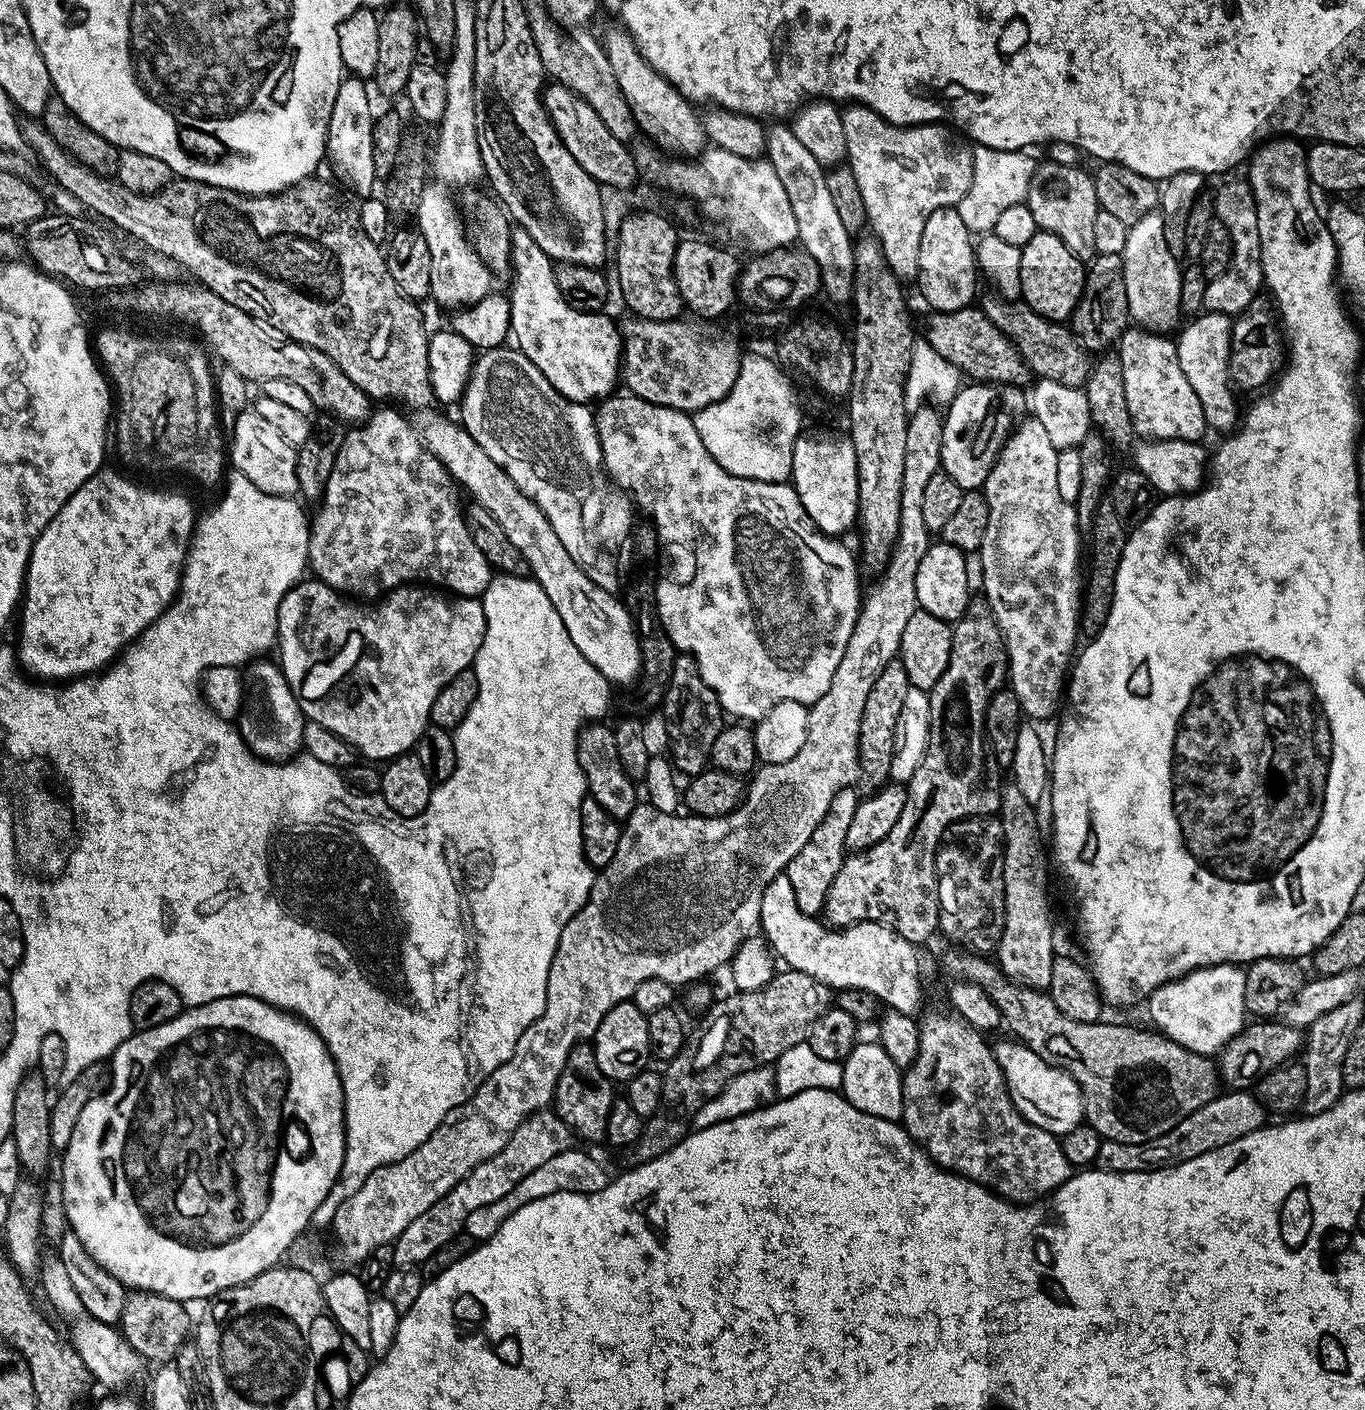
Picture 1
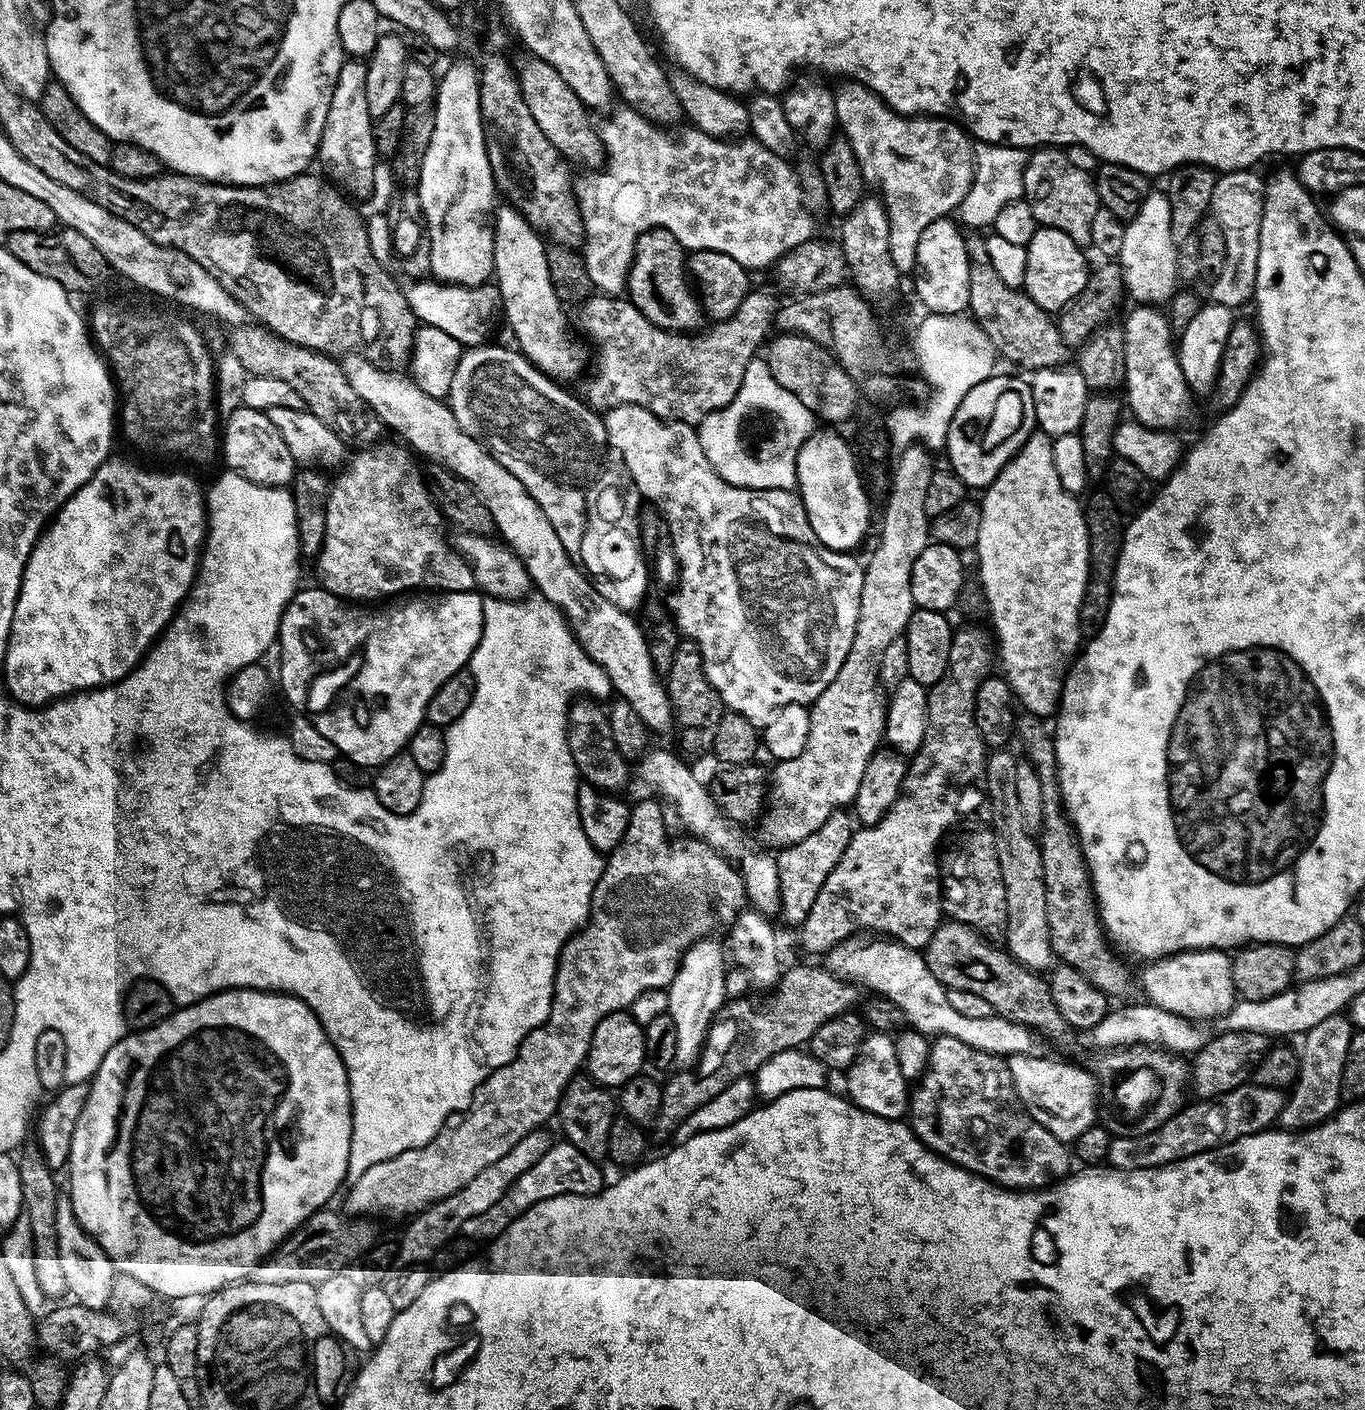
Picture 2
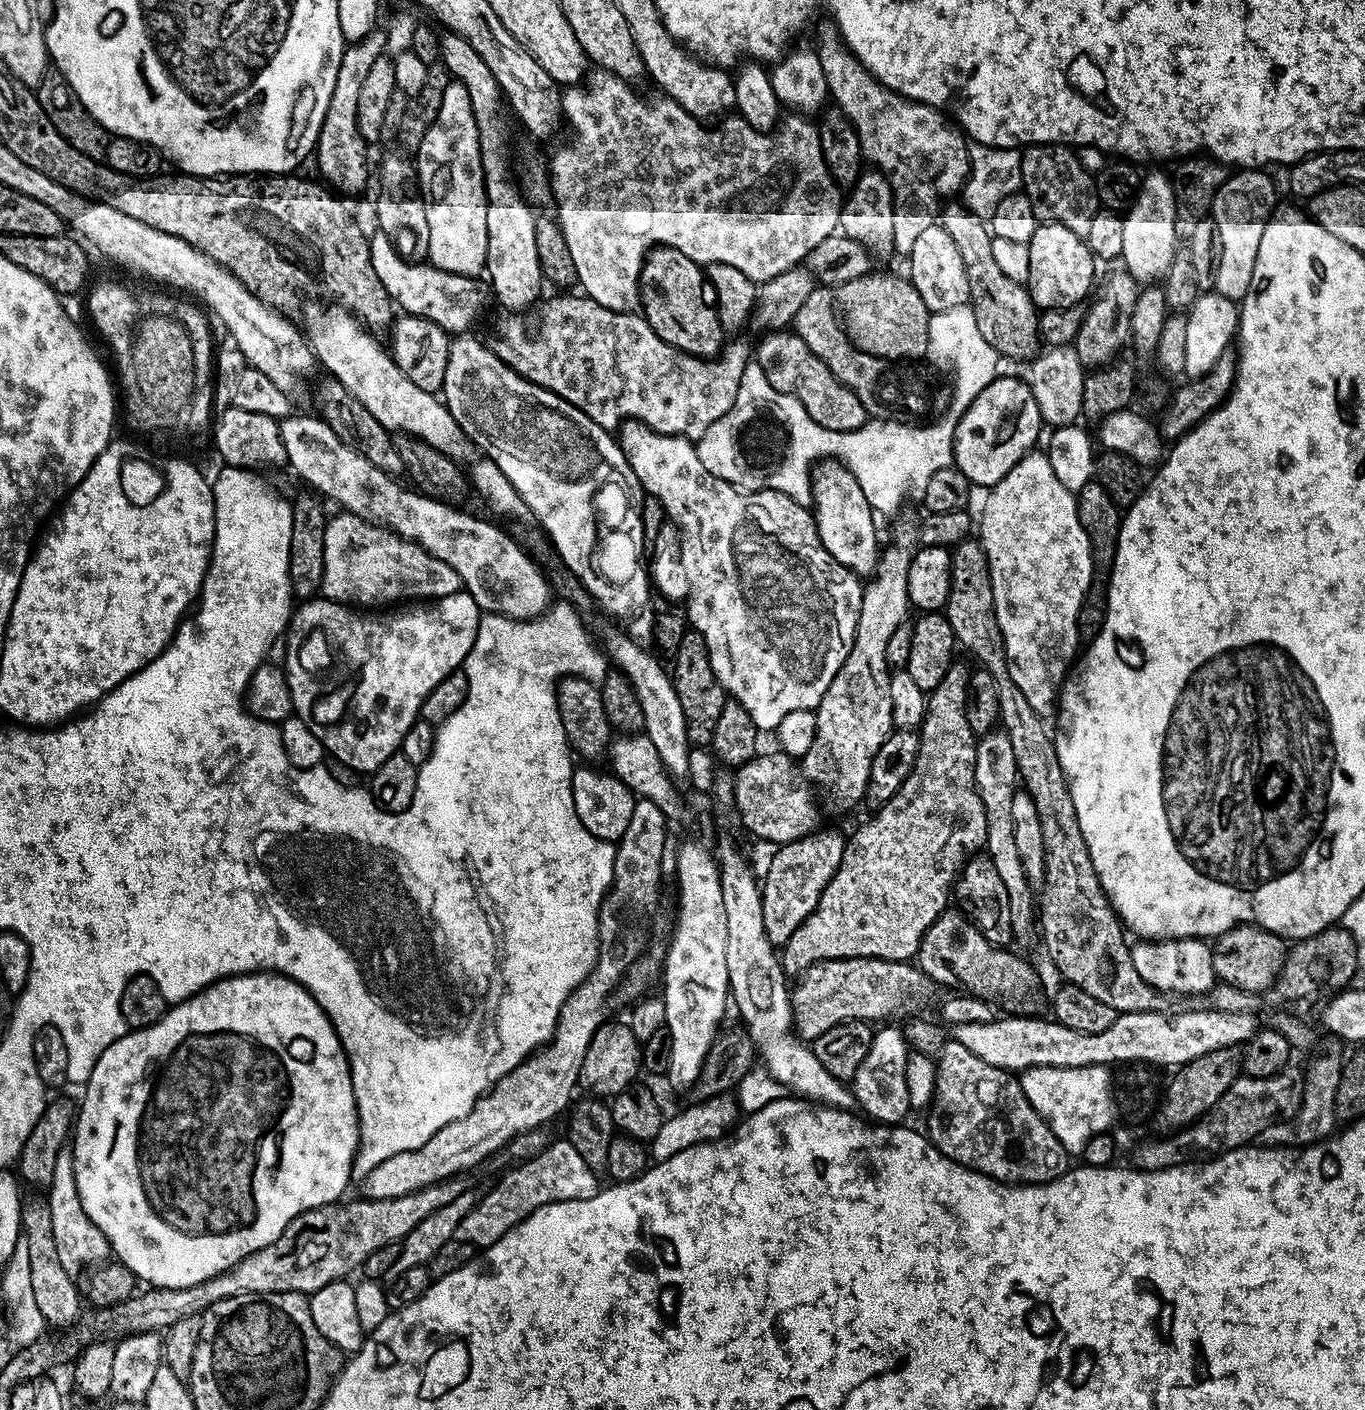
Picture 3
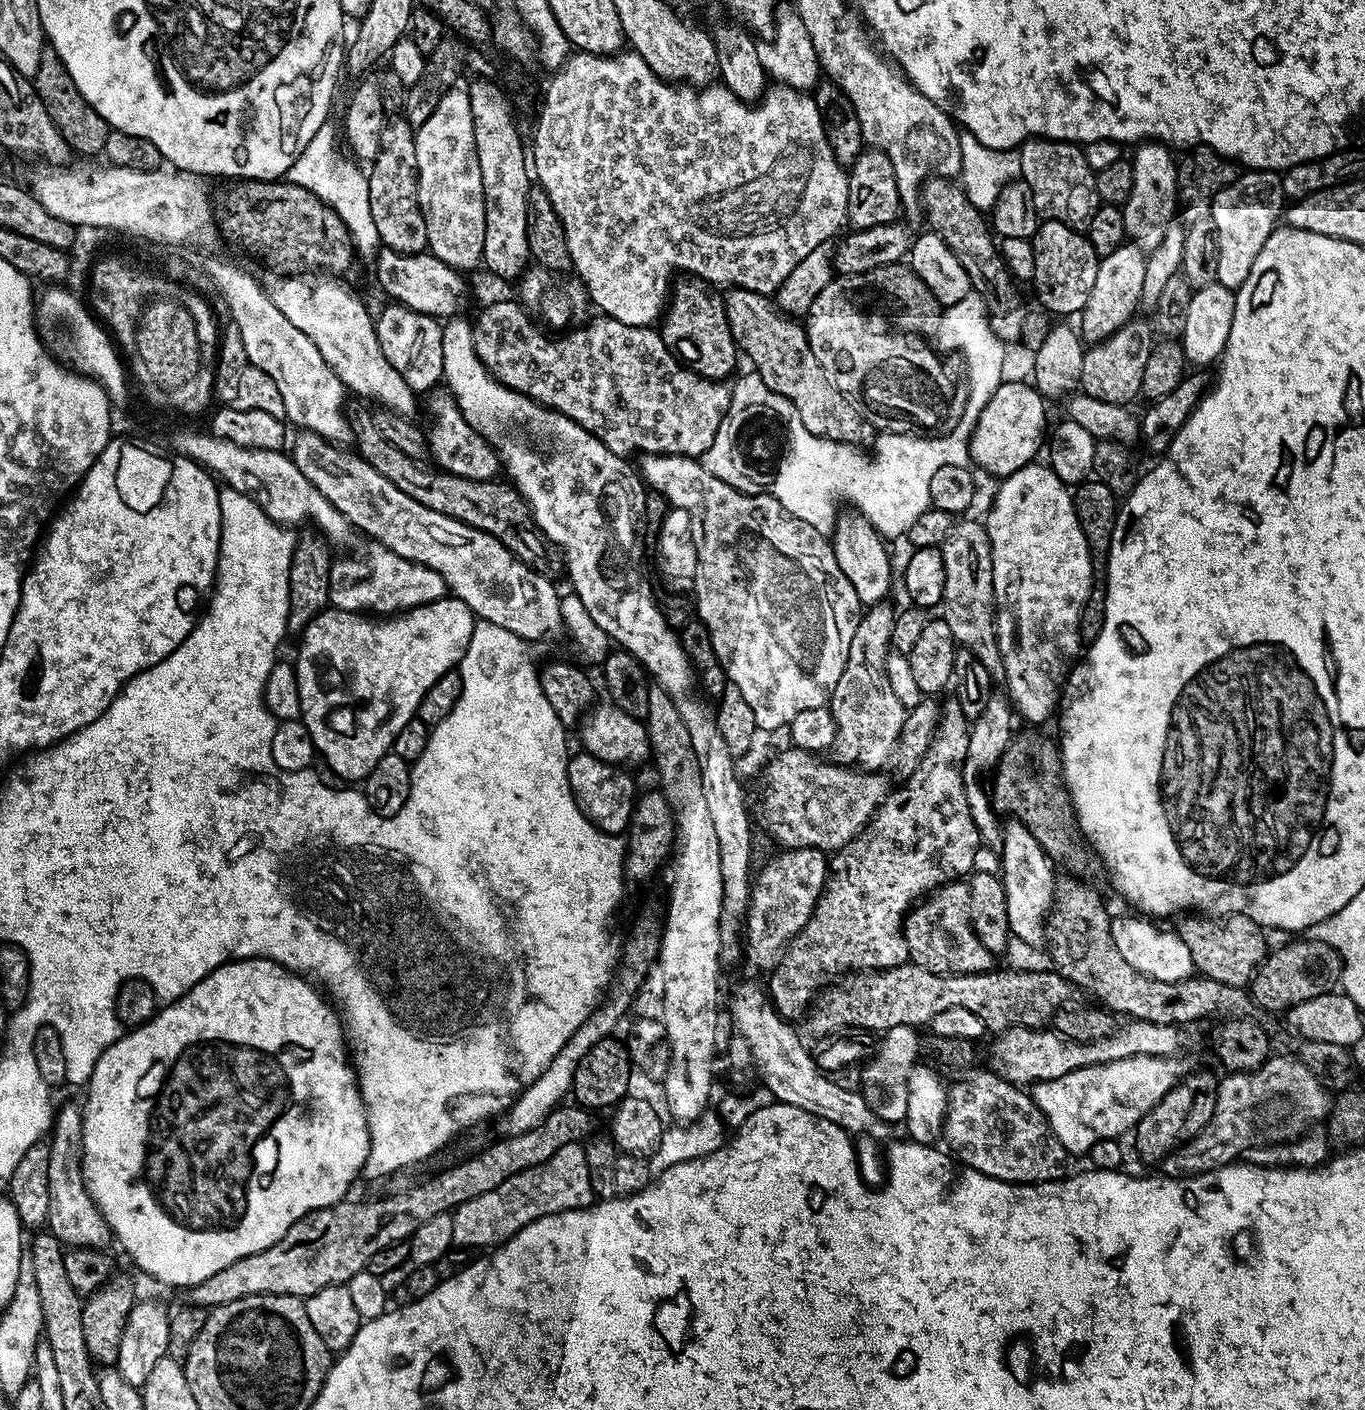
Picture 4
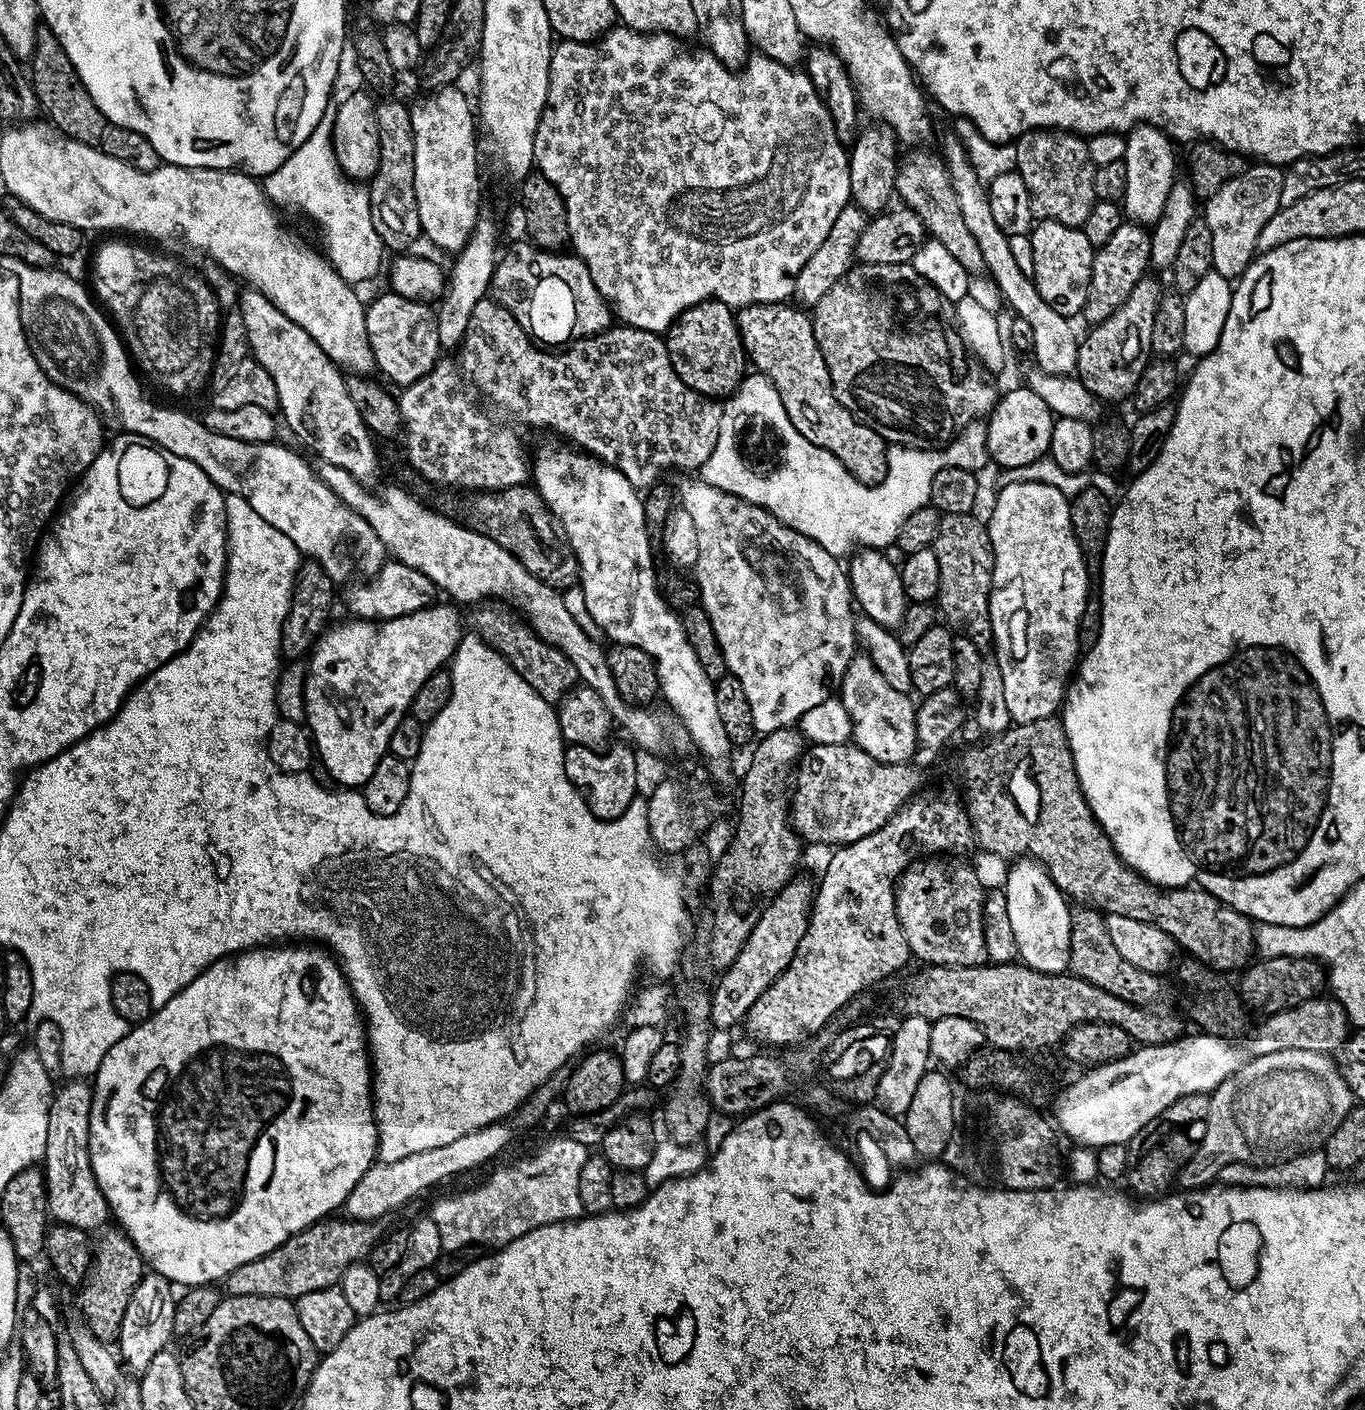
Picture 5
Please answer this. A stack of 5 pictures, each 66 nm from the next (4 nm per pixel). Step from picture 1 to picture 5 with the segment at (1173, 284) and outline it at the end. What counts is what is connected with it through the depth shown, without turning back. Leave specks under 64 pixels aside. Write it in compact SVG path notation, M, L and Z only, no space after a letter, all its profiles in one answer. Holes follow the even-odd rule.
M1137 124L1127 133L1125 156L1126 168L1125 194L1122 199L1124 215L1133 224L1151 226L1158 222L1170 195L1170 186L1178 178L1176 172L1176 152L1172 137L1153 124Z

